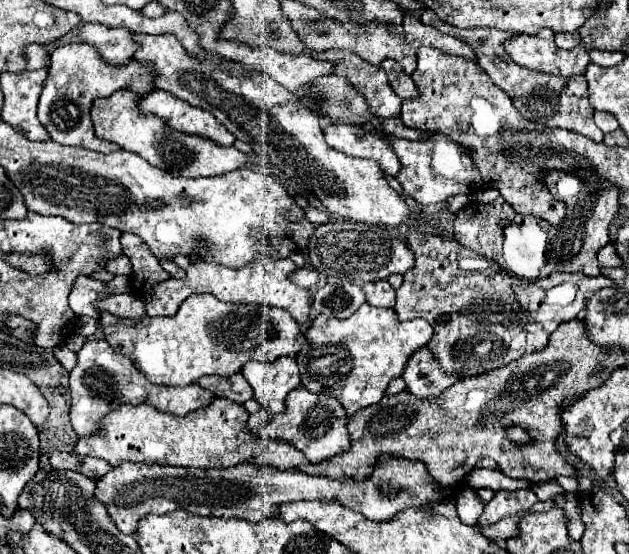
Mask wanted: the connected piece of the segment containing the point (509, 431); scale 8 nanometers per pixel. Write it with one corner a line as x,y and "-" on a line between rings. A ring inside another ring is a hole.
507,426
505,428
505,434
507,434
507,438
515,444
515,446
527,446
527,444
531,444
531,436
529,436
529,432
525,430
525,428
521,428
521,426

